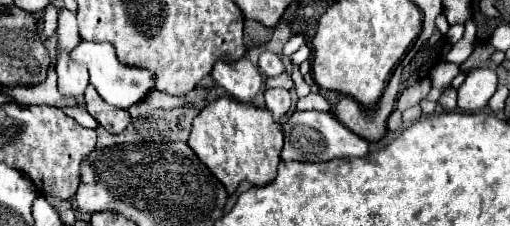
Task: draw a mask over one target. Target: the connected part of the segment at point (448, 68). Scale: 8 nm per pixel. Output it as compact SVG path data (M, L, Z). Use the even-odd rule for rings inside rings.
M440 62L440 64L436 64L436 66L434 66L434 76L432 76L434 88L430 90L430 94L428 94L426 98L436 102L436 100L440 98L440 94L444 92L444 88L450 86L450 80L452 80L458 72L460 72L460 66L458 66L458 64L450 64L450 62Z

